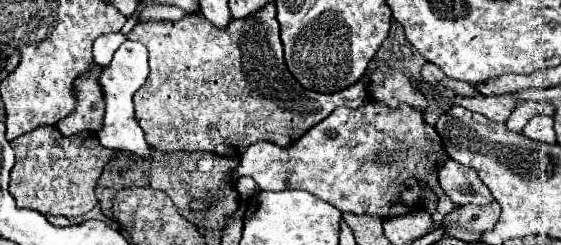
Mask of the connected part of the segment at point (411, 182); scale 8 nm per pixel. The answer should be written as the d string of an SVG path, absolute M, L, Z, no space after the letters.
M370 101L356 109L338 107L332 115L314 125L314 129L308 129L308 133L304 133L298 141L294 141L294 145L288 145L286 149L270 141L258 141L250 145L240 157L240 165L234 169L234 175L250 175L260 185L260 189L270 191L306 189L332 203L342 213L390 219L420 209L422 185L428 185L428 177L436 175L448 159L450 157L442 145L442 137L430 123L424 121L420 111L406 103L390 109L388 105Z

